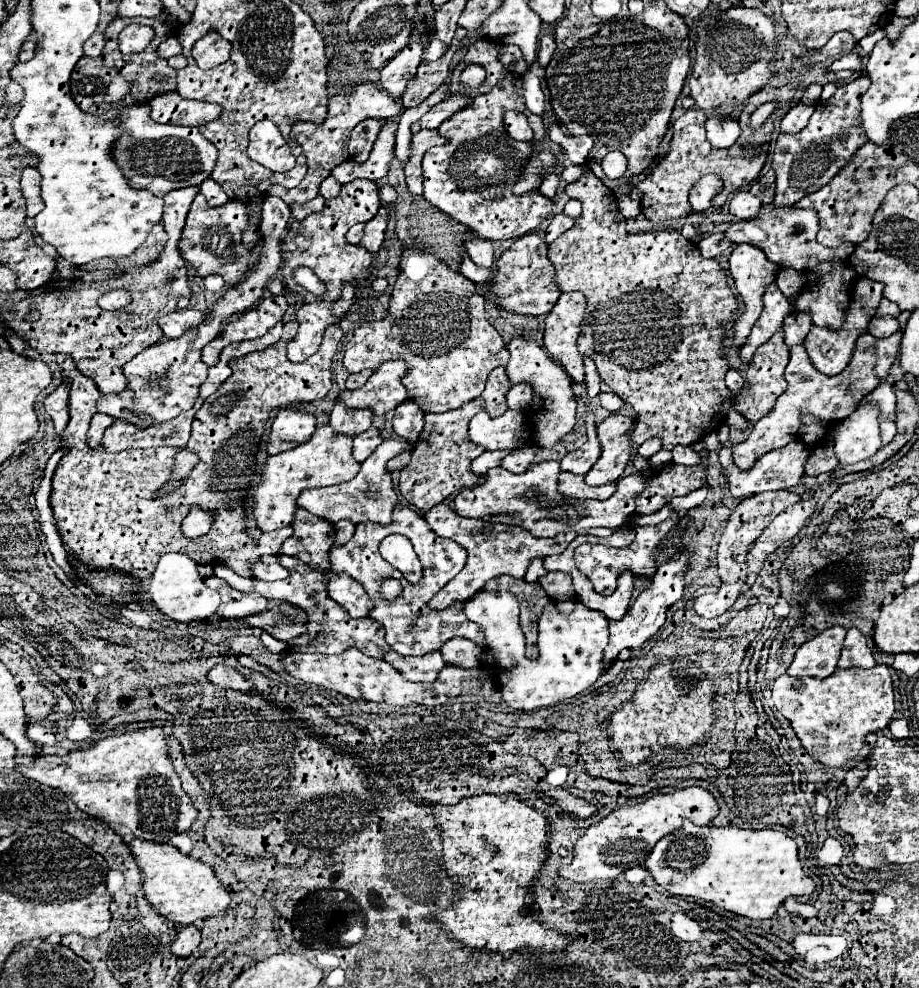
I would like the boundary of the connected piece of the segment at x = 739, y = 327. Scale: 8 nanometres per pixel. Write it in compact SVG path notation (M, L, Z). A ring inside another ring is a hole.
M737 244L729 256L729 266L731 266L731 274L735 278L735 286L745 302L745 310L743 314L739 314L739 318L735 320L735 326L733 326L733 342L735 342L735 348L743 348L747 344L747 338L751 334L751 328L753 324L757 322L761 310L763 310L763 290L777 280L777 272L779 272L779 266L775 266L773 262L767 262L765 254L751 246L751 244Z

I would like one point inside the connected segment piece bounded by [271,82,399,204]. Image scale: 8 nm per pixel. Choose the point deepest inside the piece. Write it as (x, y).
(325, 146)

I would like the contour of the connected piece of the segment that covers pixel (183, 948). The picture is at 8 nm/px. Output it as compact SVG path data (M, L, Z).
M193 924L183 926L183 928L179 928L177 938L175 938L173 946L171 946L171 954L179 956L179 958L187 958L197 950L199 944L201 944L201 932Z

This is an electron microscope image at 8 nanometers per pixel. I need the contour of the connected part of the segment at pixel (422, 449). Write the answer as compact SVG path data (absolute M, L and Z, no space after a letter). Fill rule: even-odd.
M495 368L489 374L483 394L477 396L475 400L463 404L461 408L447 410L443 414L425 414L425 428L413 450L411 464L401 470L401 478L399 478L399 492L409 504L417 506L423 514L427 514L435 504L443 502L447 496L463 490L465 486L475 486L477 482L483 480L481 476L475 476L469 470L471 460L483 454L483 448L475 446L467 438L467 424L479 412L479 408L495 408L505 412L507 410L505 394L509 392L509 388L511 382L507 382L505 378L505 368Z

